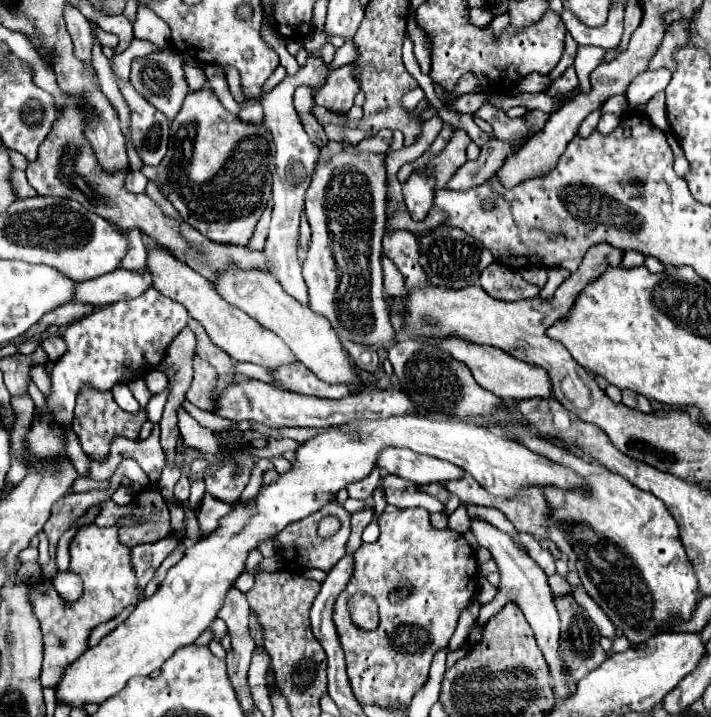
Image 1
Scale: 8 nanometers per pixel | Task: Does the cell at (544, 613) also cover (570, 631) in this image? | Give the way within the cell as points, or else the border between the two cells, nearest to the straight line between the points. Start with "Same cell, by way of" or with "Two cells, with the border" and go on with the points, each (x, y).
Two cells, with the border (557, 610), (560, 618), (560, 638), (558, 647), (559, 657), (557, 658), (557, 660), (560, 663), (561, 670), (564, 670), (566, 674)

